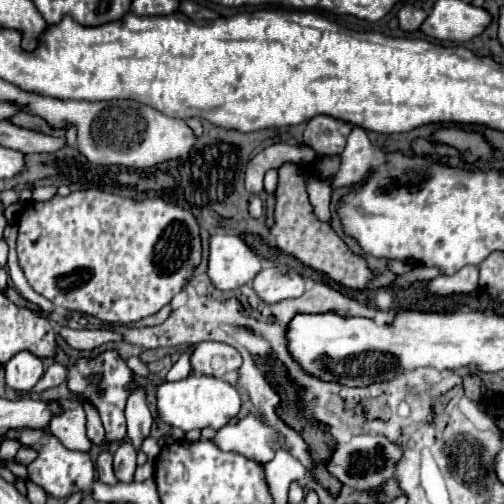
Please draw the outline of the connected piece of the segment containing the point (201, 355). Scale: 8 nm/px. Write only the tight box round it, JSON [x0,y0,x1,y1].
[190,341,242,387]

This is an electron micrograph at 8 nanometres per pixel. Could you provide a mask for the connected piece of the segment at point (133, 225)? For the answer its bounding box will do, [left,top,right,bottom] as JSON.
[18,189,202,323]

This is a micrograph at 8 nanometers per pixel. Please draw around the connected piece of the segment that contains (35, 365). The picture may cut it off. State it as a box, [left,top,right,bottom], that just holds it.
[4,351,44,391]

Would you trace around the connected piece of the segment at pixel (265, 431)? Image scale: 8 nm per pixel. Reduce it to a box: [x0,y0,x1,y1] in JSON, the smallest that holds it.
[212,415,282,463]

